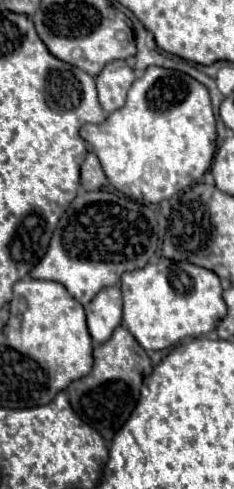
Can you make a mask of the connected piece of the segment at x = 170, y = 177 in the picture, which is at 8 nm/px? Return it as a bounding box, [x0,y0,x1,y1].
[79,65,217,203]

